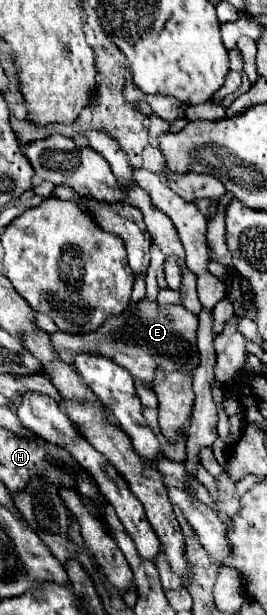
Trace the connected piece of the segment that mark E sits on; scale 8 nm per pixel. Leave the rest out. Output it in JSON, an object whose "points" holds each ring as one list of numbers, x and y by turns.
{"points":[[144,297,138,303,130,303,118,317,108,317,102,323,102,329,96,329,94,333,72,335,66,331,56,331,50,333,50,341,58,357,62,357,62,361,68,365,74,365,74,357,80,353,106,357,126,367,136,381,142,381,148,389,152,389,154,371,158,369,162,369,162,373,180,371,192,375,192,371,198,367,198,347,194,341,196,329,198,317,186,311,182,305,158,305,158,301]]}

